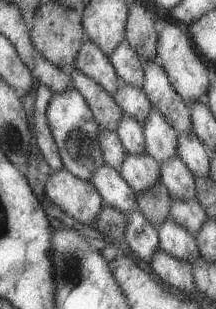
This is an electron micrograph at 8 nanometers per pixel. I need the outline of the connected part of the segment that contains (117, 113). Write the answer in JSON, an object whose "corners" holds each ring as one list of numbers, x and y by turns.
{"corners":[[68,67,66,73,70,76,72,88,86,100,96,124,102,130,115,132,123,114,113,96,110,96,97,82,72,67]]}

